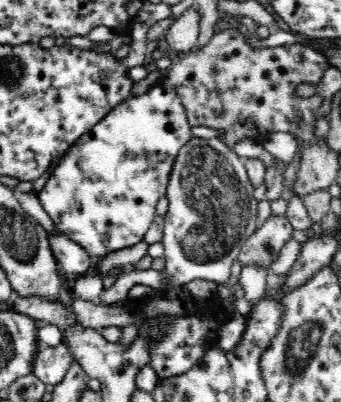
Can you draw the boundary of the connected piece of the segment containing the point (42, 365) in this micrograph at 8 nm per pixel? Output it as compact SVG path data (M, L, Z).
M63 343L56 347L40 346L35 357L33 373L49 385L57 385L69 371L72 363L72 354Z

